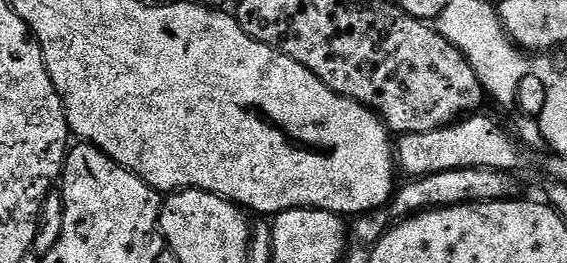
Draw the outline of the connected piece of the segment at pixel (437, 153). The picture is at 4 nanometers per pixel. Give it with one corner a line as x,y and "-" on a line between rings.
482,114
468,116
443,130
423,134
403,134
396,142
396,162
407,170
411,179
423,178
425,174
452,172
453,170
505,170
517,171
522,164
523,151
519,143
507,131

